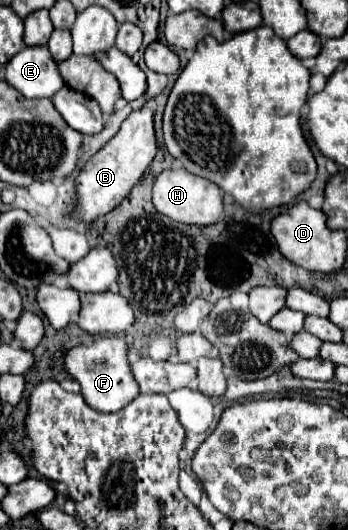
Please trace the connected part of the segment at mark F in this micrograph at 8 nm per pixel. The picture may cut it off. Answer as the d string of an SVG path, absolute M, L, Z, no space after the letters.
M99 337L89 345L79 345L67 351L65 367L81 383L81 393L93 409L101 413L115 413L139 395L139 385L131 373L127 351L127 341L121 337Z

